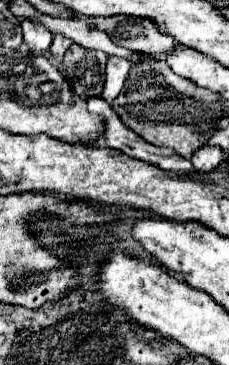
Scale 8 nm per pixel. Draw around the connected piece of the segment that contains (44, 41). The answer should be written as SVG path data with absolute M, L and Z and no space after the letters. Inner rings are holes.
M24 20L22 30L24 30L24 42L30 46L32 52L38 54L38 52L44 52L50 48L52 34L46 26L38 24L36 20Z

